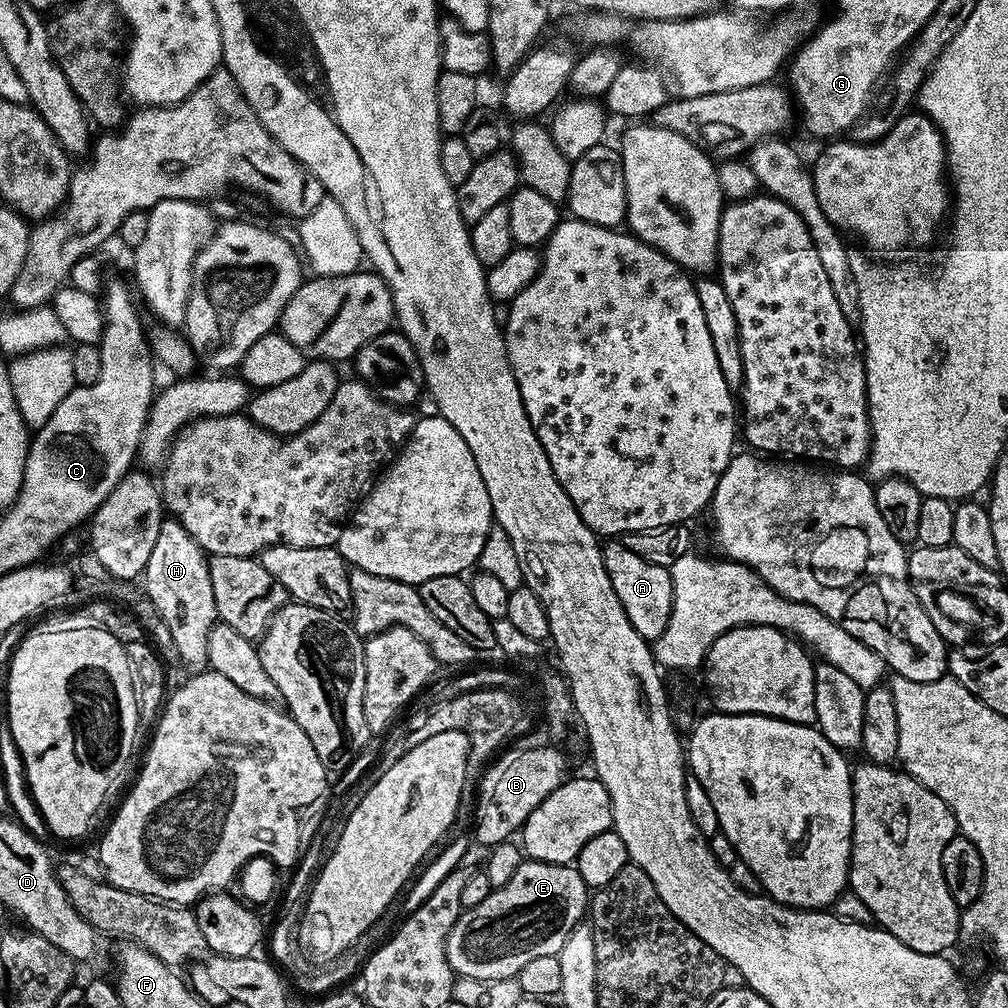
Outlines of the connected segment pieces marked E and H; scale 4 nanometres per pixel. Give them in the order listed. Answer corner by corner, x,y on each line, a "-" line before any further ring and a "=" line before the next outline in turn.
525,859
514,878
504,888
493,888
486,902
461,911
446,938
446,958
456,976
466,978
510,978
516,976
533,958
559,956
562,942
570,938
576,925
585,919
590,904
590,890
582,882
578,870
566,864
547,864
=
166,518
158,530
158,542
154,542
150,562
146,562
142,577
143,591
154,602
158,614
162,614
162,622
170,626
174,646
178,646
180,664
188,667
187,671
192,674
208,668
206,642
210,638
210,630
218,623
208,562
209,557
200,549
198,542
186,534
186,526

